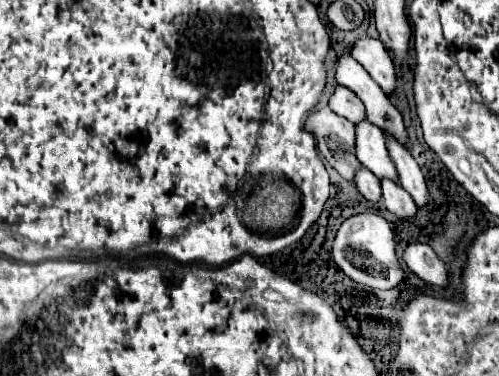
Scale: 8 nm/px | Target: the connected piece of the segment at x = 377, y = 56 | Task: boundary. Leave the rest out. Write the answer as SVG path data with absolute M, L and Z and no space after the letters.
M371 37L359 39L351 47L351 55L365 67L365 71L377 81L377 85L385 93L391 93L395 89L395 65L389 51L379 39Z

